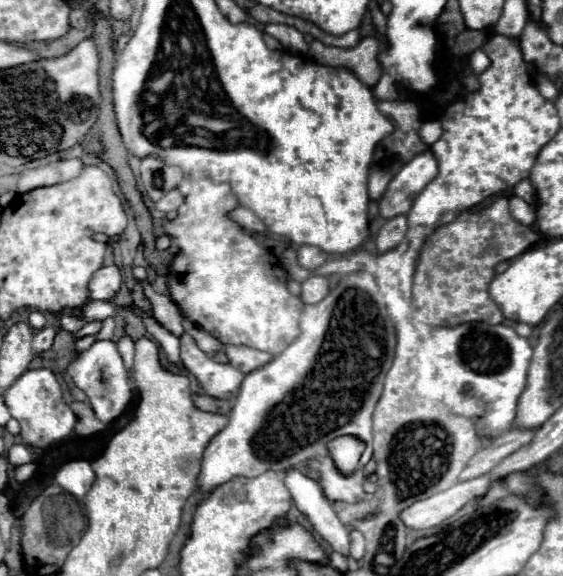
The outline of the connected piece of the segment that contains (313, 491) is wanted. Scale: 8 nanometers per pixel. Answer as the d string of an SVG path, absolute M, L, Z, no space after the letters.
M294 467L284 471L284 485L288 487L294 505L312 525L312 529L324 541L328 541L334 551L348 555L350 529L338 519L336 509L324 497L320 485L312 477L304 475L300 469L294 469Z

